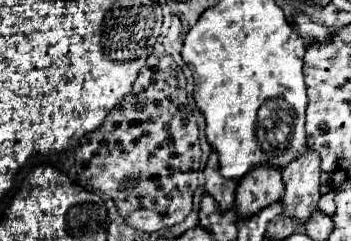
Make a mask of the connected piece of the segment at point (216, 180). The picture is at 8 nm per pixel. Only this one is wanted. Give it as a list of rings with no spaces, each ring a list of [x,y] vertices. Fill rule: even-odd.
[[[213,150],[213,154],[209,156],[209,162],[205,166],[205,192],[209,192],[217,202],[221,210],[233,208],[233,200],[235,200],[235,186],[237,180],[227,180],[219,174],[219,158]]]

